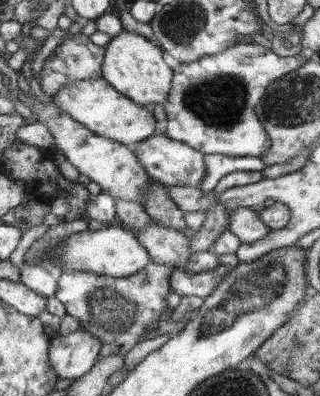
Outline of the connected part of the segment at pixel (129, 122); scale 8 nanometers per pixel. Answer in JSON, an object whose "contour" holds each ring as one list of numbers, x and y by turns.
{"contour":[[103,77,86,79,86,81,70,81,68,85,56,91,52,101,62,112,75,118,92,132,100,134,100,137,112,138,127,146,148,140,148,137,155,135,156,117,153,112,118,92]]}

